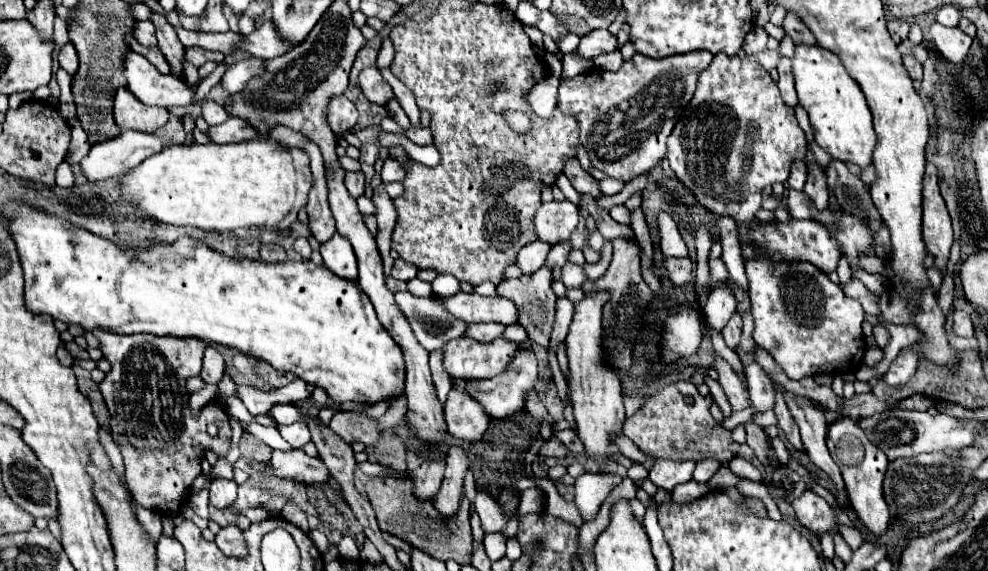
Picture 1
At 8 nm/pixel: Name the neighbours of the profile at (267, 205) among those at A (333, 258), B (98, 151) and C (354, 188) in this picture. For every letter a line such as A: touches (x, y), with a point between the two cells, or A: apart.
A: apart
B: touches (145, 159)
C: apart

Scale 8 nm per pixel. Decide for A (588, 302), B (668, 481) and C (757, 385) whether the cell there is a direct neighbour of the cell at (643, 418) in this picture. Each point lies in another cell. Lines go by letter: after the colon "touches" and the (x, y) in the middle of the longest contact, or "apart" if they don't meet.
A: touches (622, 426)
B: touches (675, 460)
C: apart

